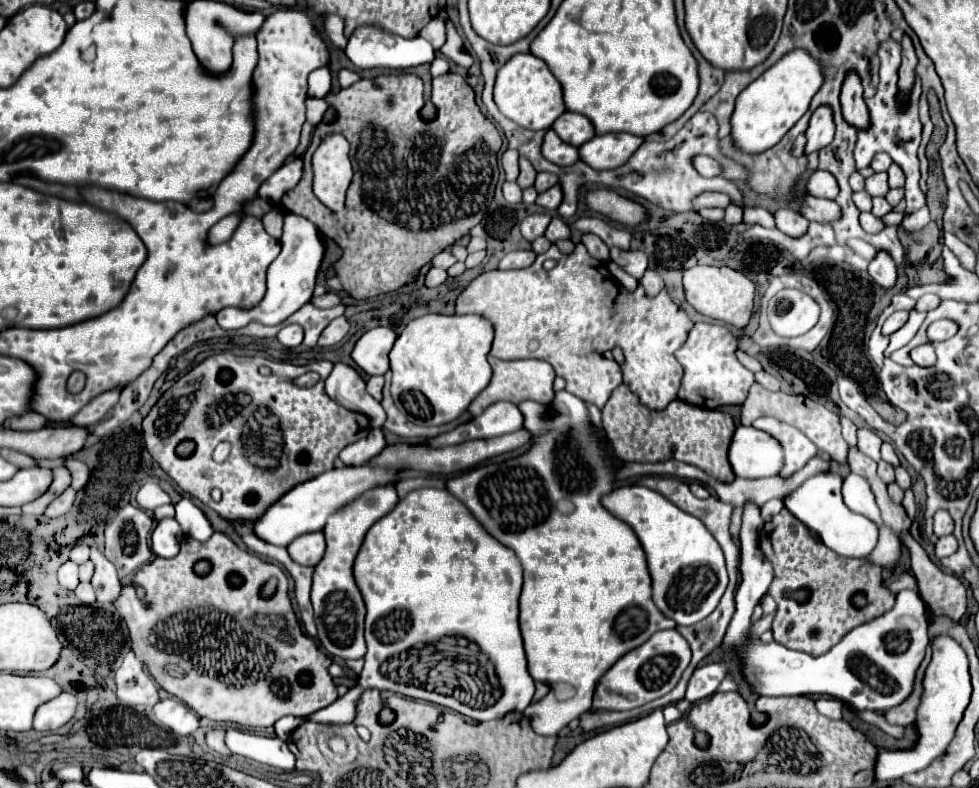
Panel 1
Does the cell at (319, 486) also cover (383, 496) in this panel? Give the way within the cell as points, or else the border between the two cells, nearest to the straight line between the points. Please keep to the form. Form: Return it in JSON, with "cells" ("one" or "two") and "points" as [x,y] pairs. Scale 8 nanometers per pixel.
{"cells":"two","points":[[323,531],[330,515],[353,503],[356,499],[361,498],[366,491],[383,486],[395,486]]}

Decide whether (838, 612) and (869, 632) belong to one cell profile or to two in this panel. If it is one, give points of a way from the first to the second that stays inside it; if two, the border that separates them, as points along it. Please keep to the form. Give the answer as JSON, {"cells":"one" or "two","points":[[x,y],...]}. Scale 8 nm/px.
{"cells":"two","points":[[800,651],[813,656],[827,653],[836,643],[842,640],[846,633],[855,629],[858,625],[863,625],[890,611],[895,605],[897,595]]}

